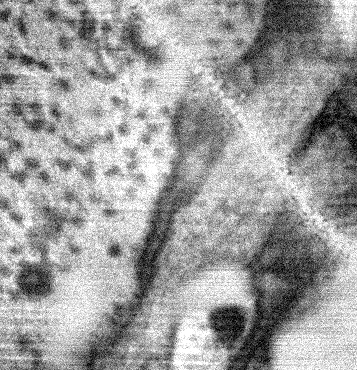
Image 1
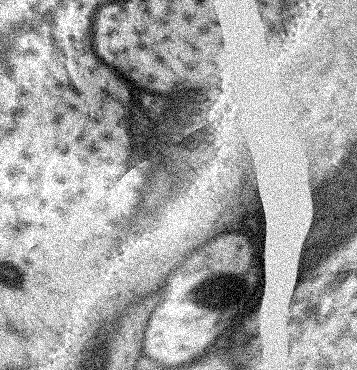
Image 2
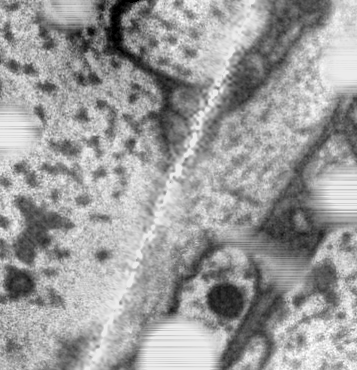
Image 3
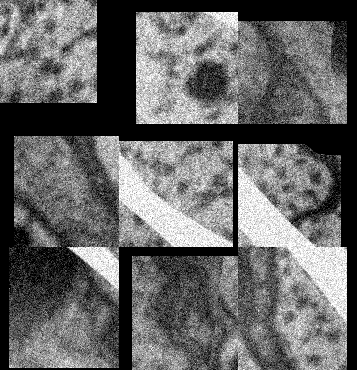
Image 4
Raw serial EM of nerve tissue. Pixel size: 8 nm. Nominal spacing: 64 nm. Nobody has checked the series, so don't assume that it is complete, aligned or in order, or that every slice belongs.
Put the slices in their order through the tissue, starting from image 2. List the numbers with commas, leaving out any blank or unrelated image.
2, 3, 1, 4

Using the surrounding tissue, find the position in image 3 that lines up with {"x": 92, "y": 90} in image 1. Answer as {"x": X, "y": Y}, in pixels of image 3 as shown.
{"x": 79, "y": 95}

